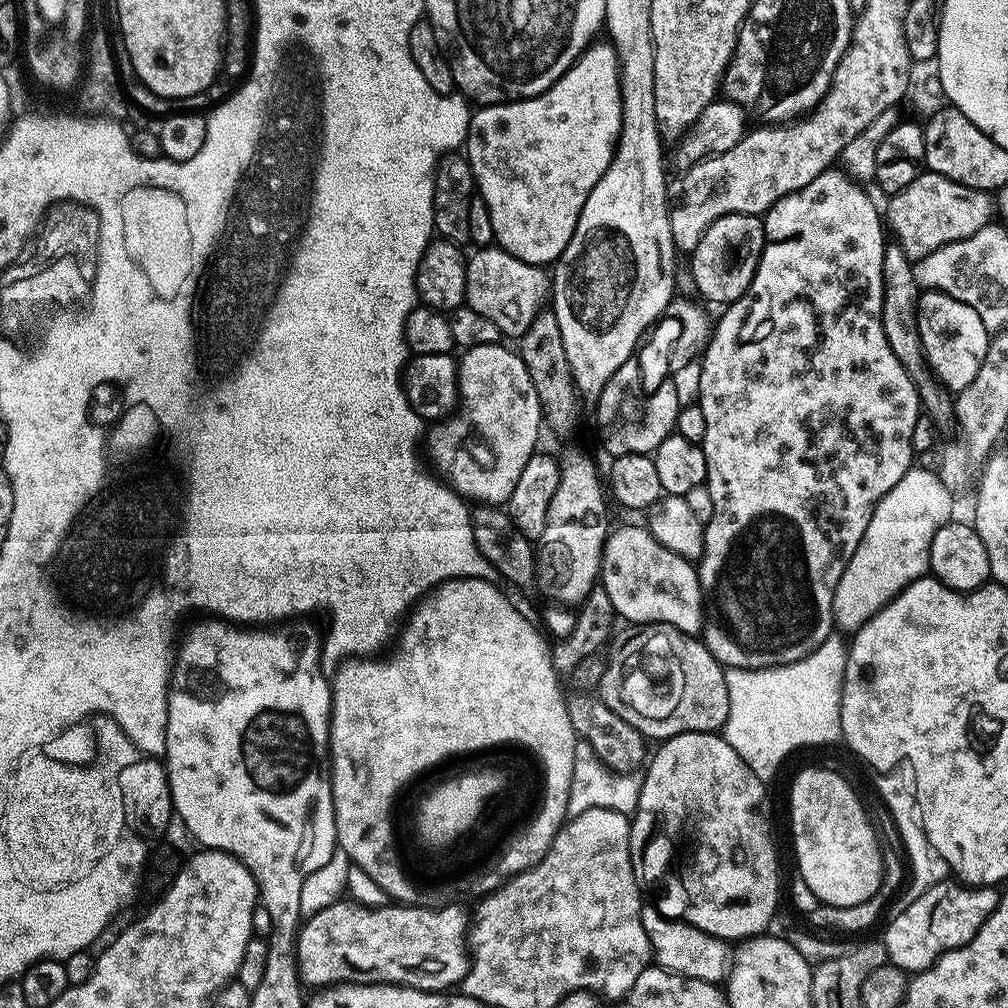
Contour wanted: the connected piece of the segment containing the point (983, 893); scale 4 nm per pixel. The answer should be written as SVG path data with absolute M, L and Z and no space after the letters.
M963 882L934 885L898 918L887 921L882 939L889 961L909 974L930 968L939 956L962 947L978 934L982 922L995 910L997 899L997 889L992 886L969 886Z

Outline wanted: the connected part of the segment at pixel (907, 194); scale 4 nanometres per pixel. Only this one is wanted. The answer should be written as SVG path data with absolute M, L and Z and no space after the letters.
M927 170L921 171L904 192L891 197L887 203L887 227L891 235L892 232L896 235L895 243L913 262L926 258L926 254L950 242L978 234L978 230L986 227L994 216L994 200L989 193L962 186L942 174Z

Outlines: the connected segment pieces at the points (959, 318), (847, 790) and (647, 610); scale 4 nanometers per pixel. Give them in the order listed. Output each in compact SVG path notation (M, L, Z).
M924 290L918 302L918 330L922 338L924 356L928 366L936 374L936 379L953 394L959 394L982 366L990 339L990 329L984 325L982 318L966 302L950 298L945 292Z
M804 768L792 780L792 844L796 847L796 864L798 875L806 880L810 890L814 892L821 905L828 905L832 908L842 908L858 906L859 903L866 902L876 891L879 890L880 881L884 876L884 857L880 844L876 841L876 832L872 829L872 824L868 821L868 812L864 809L862 801L856 797L856 792L839 776L836 772L831 772L828 768Z
M624 524L621 528L613 527L608 533L608 539L604 541L604 553L600 555L600 574L598 577L599 583L606 590L606 594L610 594L610 602L614 606L617 617L622 621L629 620L629 625L639 626L641 624L669 624L678 629L679 632L684 632L688 636L696 636L701 631L704 622L704 610L702 607L702 593L700 591L700 577L697 569L694 567L693 561L684 559L678 553L672 553L664 545L652 537L647 527L636 524Z

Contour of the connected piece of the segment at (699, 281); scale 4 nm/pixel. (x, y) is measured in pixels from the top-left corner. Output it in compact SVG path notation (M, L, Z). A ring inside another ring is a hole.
M732 212L718 218L702 234L698 246L691 249L692 280L708 300L727 306L750 286L764 249L764 221L760 216Z

